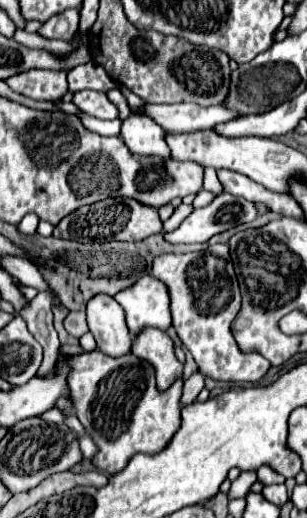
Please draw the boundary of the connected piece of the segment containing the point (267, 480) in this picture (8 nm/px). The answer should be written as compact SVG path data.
M260 467L258 471L258 479L262 479L264 485L272 485L272 483L284 483L286 477L284 475L276 475L270 467Z

